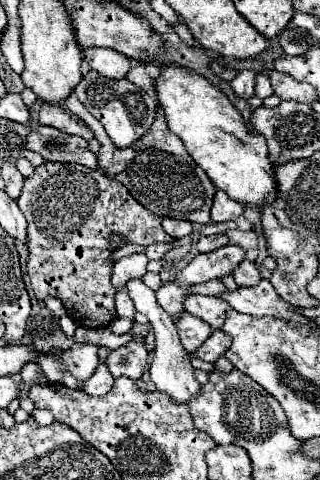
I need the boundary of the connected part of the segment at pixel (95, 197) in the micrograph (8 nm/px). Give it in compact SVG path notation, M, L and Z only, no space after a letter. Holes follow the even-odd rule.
M46 161L40 167L36 167L34 173L24 179L24 187L18 197L18 207L22 209L28 221L28 275L36 297L40 301L44 301L48 295L60 299L62 305L66 307L66 313L76 321L76 325L88 329L102 329L116 317L116 309L114 309L116 289L110 285L110 275L112 275L112 263L110 263L112 247L108 243L110 233L124 235L130 243L138 243L138 245L174 241L162 229L162 217L150 213L134 197L130 197L128 189L120 181L104 177L104 173L100 173L98 169L82 167L78 163ZM42 199L46 199L46 211L36 211Z

